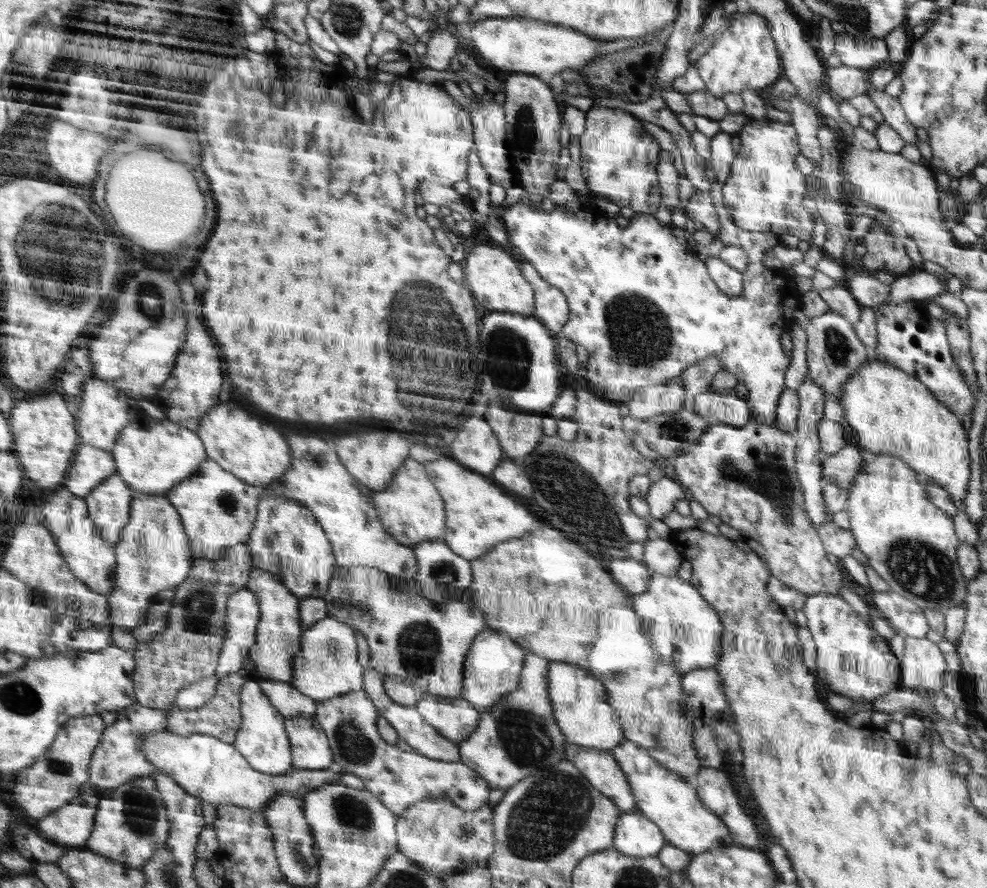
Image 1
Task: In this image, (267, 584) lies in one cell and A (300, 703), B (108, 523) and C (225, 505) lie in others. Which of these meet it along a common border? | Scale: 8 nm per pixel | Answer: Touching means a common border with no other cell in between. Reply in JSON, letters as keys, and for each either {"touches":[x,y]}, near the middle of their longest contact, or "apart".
{"A":{"touches":[277,679]},"B":"apart","C":"apart"}

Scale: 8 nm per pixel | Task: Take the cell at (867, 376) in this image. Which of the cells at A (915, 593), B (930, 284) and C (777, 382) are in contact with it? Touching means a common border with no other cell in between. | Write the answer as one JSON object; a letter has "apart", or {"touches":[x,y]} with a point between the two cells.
{"A":{"touches":[896,456]},"B":"apart","C":"apart"}

